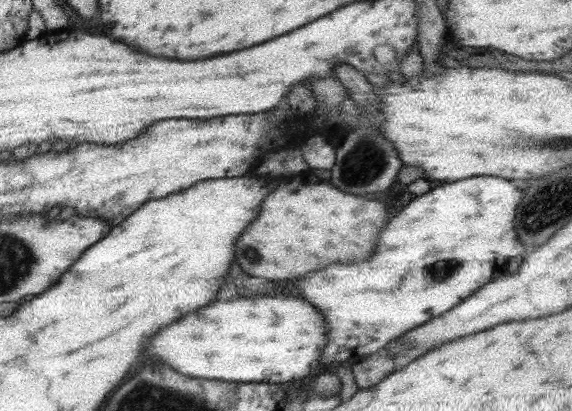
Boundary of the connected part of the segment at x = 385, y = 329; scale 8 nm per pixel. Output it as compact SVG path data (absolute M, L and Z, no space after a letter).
M475 176L475 178L469 178L469 180L459 180L459 182L443 184L441 188L433 188L431 192L427 192L427 194L417 196L415 200L411 200L397 216L393 216L387 222L387 226L379 234L375 252L373 252L373 256L369 260L359 262L359 264L341 264L341 266L335 264L335 266L327 266L323 270L317 270L317 272L305 274L301 278L295 278L293 282L287 282L285 290L281 290L281 294L291 294L291 296L297 296L297 298L305 298L309 304L313 304L325 316L325 322L327 322L327 328L329 328L329 332L327 332L329 342L327 342L325 350L321 350L321 353L319 353L320 363L342 362L343 360L349 360L352 356L365 357L366 355L381 353L389 342L398 339L408 330L421 326L421 324L431 319L432 316L439 316L443 312L449 312L453 306L457 306L460 301L467 298L467 296L471 296L476 289L503 275L508 258L525 255L524 250L526 246L520 243L517 235L513 232L515 208L521 202L521 196L523 194L509 180L501 180L501 178L495 178L495 176Z

